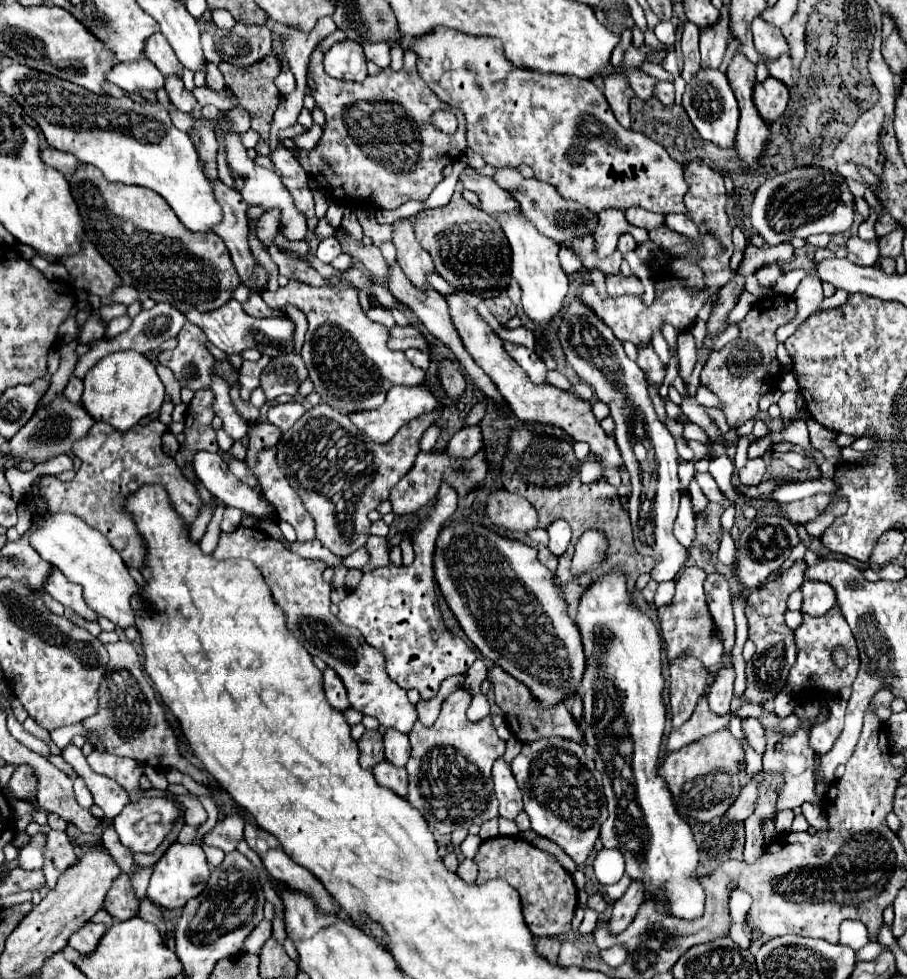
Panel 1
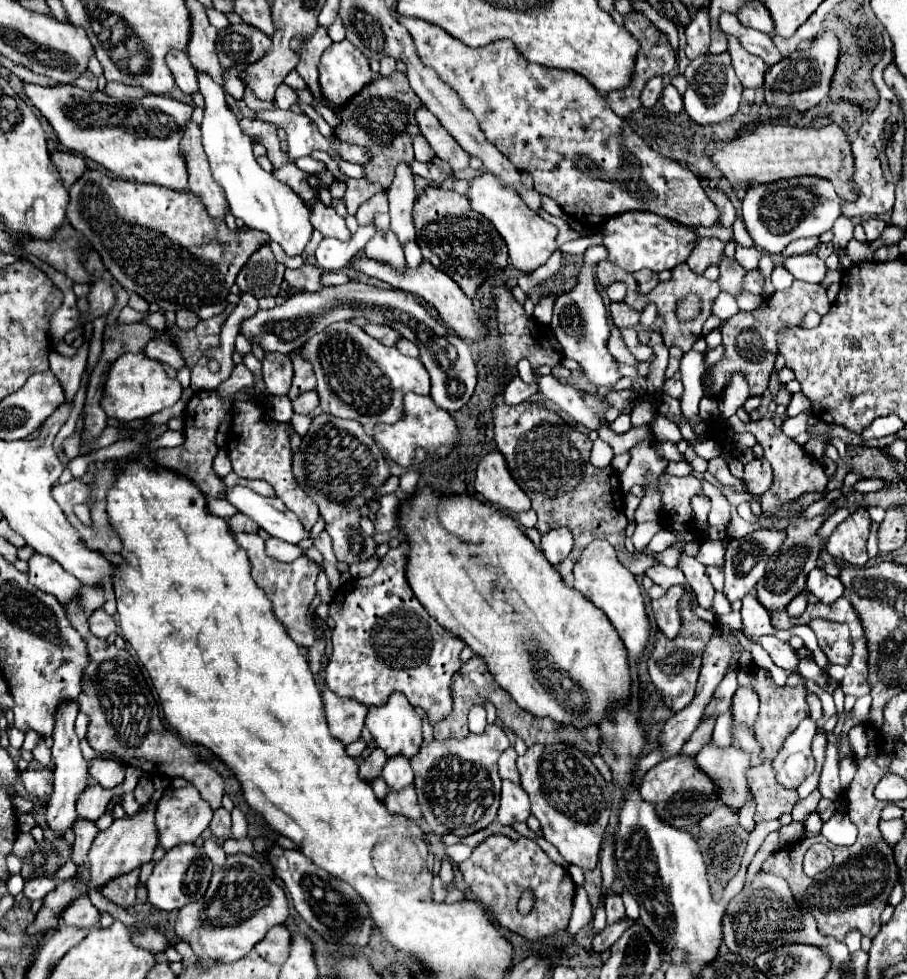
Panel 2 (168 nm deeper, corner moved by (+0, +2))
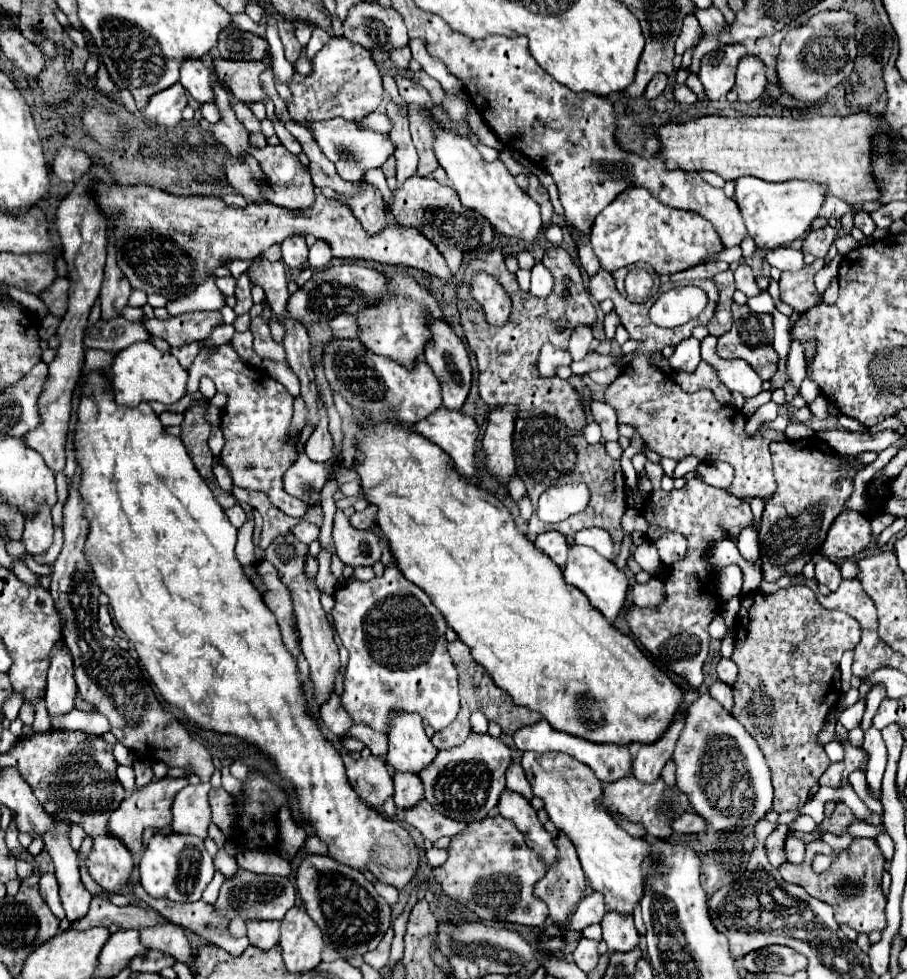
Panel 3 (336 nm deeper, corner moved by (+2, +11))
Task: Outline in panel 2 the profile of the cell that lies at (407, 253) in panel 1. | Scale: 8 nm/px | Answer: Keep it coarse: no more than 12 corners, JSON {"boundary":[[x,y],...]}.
{"boundary":[[397,165],[387,191],[391,231],[399,241],[415,239],[413,173]]}

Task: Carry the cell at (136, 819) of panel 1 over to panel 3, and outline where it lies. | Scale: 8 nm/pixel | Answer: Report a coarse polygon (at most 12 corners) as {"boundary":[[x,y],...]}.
{"boundary":[[189,784],[171,806],[175,834],[207,836],[209,784]]}

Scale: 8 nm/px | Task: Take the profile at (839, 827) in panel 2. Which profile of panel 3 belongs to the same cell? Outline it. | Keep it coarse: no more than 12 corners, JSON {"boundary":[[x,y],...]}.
{"boundary":[[859,818],[847,826],[845,834],[877,838],[879,828]]}

